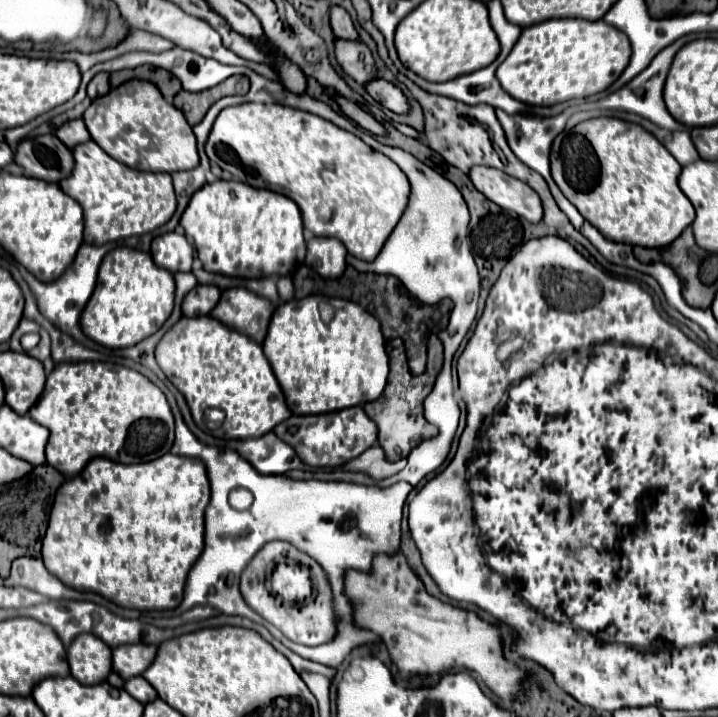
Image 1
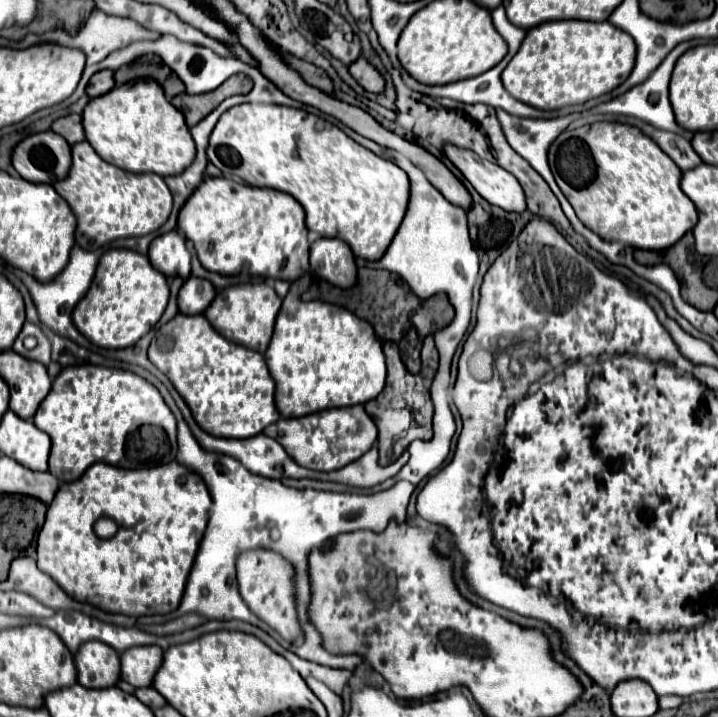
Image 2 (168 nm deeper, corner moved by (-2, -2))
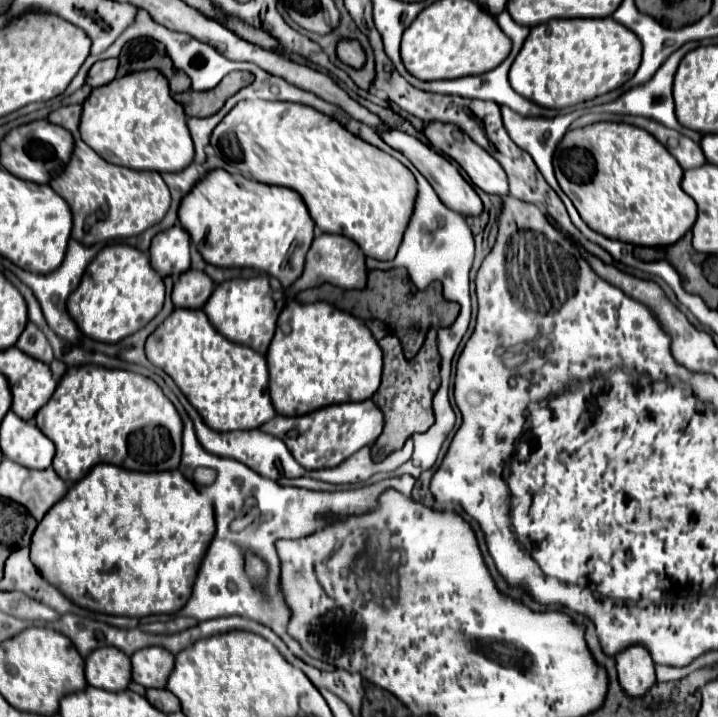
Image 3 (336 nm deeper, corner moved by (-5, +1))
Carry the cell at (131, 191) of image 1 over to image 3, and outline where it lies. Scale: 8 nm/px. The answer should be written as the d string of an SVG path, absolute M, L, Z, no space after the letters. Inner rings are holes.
M81 138L75 140L73 156L63 174L49 186L53 186L53 190L69 204L73 212L71 238L85 246L137 236L153 224L159 224L171 206L169 188L159 172L135 172L125 166L109 164Z

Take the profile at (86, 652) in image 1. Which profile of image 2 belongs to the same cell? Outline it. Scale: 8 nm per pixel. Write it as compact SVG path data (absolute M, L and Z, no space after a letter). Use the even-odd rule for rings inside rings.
M88 641L74 657L78 667L78 683L90 689L114 687L120 679L118 653L100 641Z

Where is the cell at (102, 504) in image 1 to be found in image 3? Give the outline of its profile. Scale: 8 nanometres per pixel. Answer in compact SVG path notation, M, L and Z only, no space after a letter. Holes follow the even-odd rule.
M97 464L39 522L31 538L31 560L43 578L77 606L135 618L173 614L189 600L197 568L213 534L213 502L201 496L179 470L131 472L113 464Z

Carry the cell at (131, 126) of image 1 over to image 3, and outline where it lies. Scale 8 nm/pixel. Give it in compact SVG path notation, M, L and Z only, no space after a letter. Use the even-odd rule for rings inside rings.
M159 70L127 74L107 86L95 88L83 102L79 132L85 144L89 144L103 160L117 166L133 170L155 170L163 174L163 172L179 172L193 162L193 140L187 130L187 118L183 106L169 96L167 78Z

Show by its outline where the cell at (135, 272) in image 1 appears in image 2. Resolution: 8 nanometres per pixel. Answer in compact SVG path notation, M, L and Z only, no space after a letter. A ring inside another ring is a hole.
M110 249L100 257L96 275L84 299L76 303L72 321L78 331L98 347L124 349L144 337L162 317L170 297L164 275L152 269L146 255L130 249Z

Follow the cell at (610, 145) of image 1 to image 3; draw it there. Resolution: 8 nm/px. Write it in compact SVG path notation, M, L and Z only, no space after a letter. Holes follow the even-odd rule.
M597 122L585 128L569 130L553 154L555 176L563 192L571 198L581 218L591 230L637 246L671 246L697 220L697 204L681 188L683 168L671 158L665 146L659 146L651 134L631 124Z

